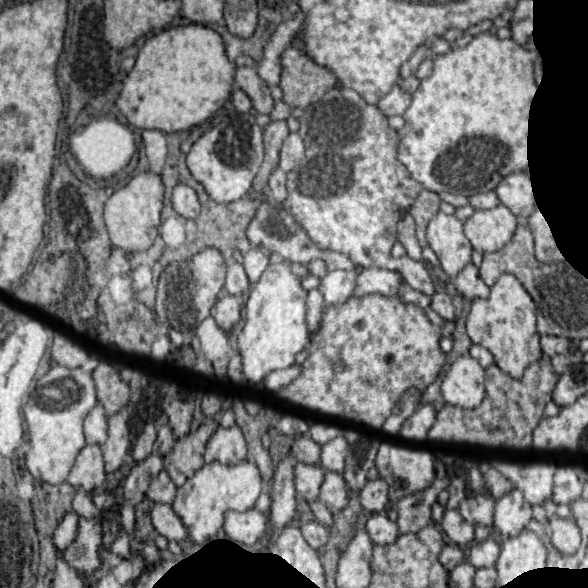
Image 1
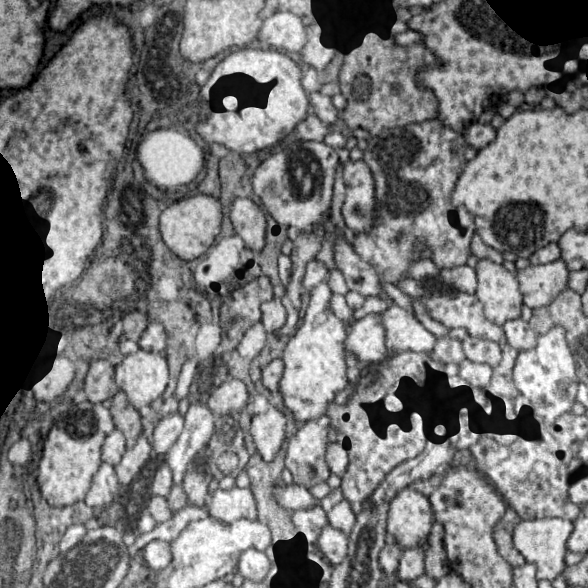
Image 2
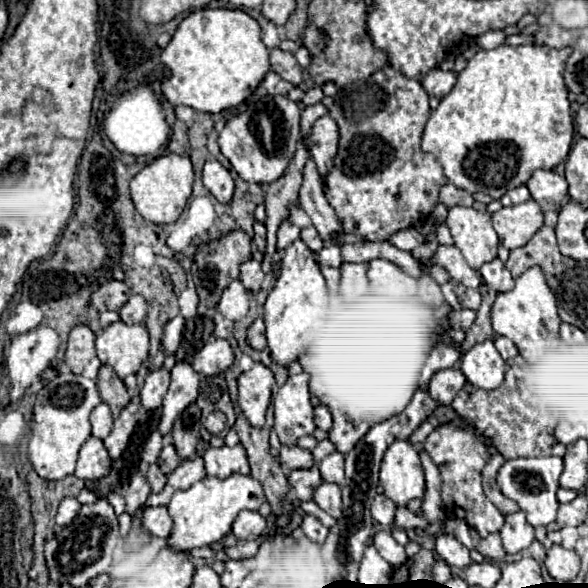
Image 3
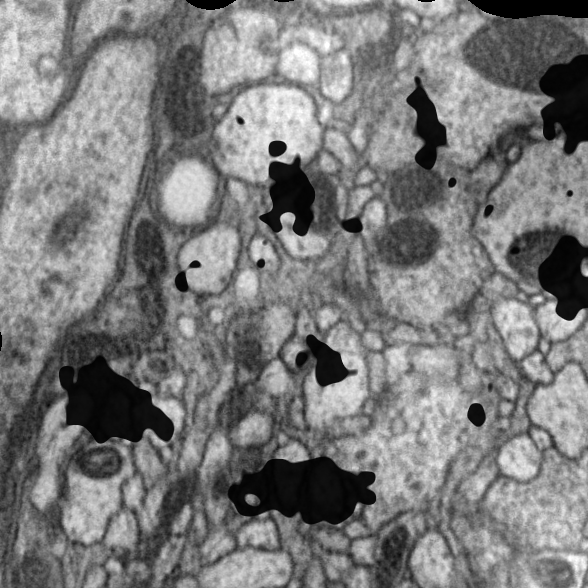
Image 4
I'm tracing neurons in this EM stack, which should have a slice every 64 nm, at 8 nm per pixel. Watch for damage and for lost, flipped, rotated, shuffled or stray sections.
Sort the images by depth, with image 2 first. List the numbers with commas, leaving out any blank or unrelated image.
2, 3, 4, 1

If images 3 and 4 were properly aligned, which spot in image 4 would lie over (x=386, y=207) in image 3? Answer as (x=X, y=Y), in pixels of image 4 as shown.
(x=431, y=292)

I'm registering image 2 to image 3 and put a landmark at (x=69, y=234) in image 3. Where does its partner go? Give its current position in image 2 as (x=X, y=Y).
(x=95, y=262)

